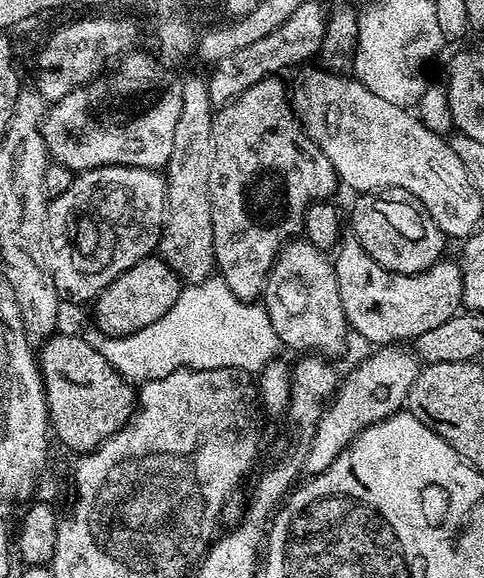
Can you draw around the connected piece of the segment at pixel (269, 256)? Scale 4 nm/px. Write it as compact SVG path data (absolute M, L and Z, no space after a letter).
M276 76L258 80L258 84L246 88L246 92L219 107L212 119L214 152L208 187L214 228L215 269L230 292L245 300L256 300L263 295L264 283L268 281L268 273L280 251L303 231L308 207L314 202L331 199L338 187L336 169L330 164L326 152L320 150L320 145L308 137L308 131L292 109L289 87L284 87L280 80Z

